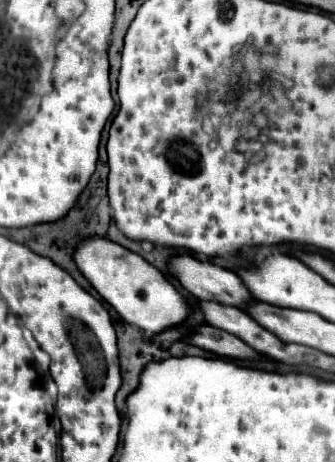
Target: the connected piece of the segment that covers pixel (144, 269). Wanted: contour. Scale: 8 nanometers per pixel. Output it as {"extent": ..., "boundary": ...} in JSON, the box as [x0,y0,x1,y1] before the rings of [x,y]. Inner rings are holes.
{"extent":[73,236,189,334],"boundary":[[[89,236],[83,238],[73,252],[73,260],[79,272],[89,280],[89,284],[97,290],[97,294],[115,308],[115,312],[129,324],[157,334],[165,328],[181,324],[189,314],[187,300],[173,288],[173,284],[149,262],[145,262],[139,254],[129,252],[121,244],[101,238]]]}

